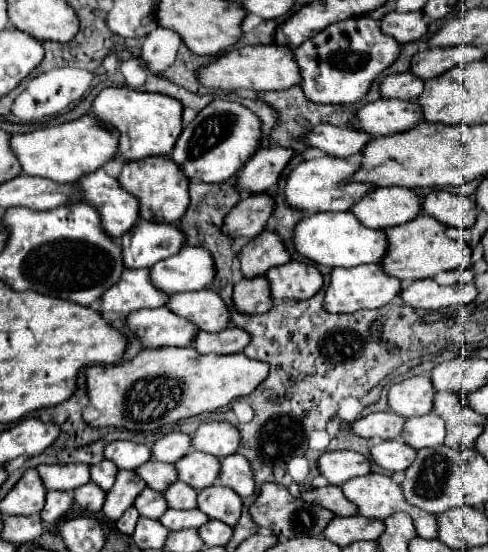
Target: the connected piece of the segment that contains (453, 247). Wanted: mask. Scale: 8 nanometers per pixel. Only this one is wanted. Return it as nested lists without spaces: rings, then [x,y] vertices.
[[[426,214],[416,216],[414,220],[406,224],[398,224],[386,230],[390,248],[380,262],[382,268],[390,274],[406,280],[420,280],[420,278],[432,278],[434,274],[442,270],[454,270],[454,268],[470,268],[472,266],[472,250],[470,244],[464,240],[456,240],[446,234],[448,226],[438,222],[436,218],[430,218]]]

